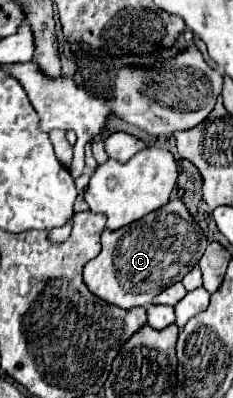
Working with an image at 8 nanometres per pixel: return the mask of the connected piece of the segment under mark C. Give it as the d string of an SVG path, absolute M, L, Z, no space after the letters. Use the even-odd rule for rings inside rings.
M175 198L169 200L167 206L161 206L133 224L127 224L115 232L105 230L101 234L101 244L103 250L99 256L89 260L83 268L85 284L101 300L119 308L133 308L151 304L159 292L175 282L181 282L183 264L189 264L189 270L197 266L209 242L203 230L199 240L199 224L193 220L185 204ZM193 256L197 262L193 262Z

